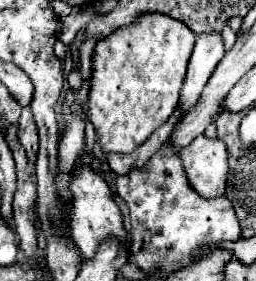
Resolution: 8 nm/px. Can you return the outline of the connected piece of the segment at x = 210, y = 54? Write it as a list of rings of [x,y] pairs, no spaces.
[[[203,34],[197,38],[193,56],[189,60],[187,78],[181,88],[179,98],[179,112],[185,116],[201,98],[201,92],[211,78],[211,72],[215,70],[215,64],[223,58],[223,40],[221,34]]]

